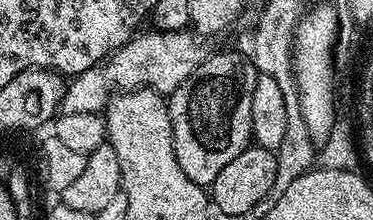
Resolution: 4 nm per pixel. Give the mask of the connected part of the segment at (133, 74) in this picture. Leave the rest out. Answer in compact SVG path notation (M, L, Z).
M185 29L166 33L148 32L138 32L120 49L109 54L102 64L92 65L87 71L76 74L68 82L65 97L61 100L60 112L104 114L111 95L131 93L134 89L151 89L162 95L173 93L175 87L179 87L179 83L183 83L183 79L187 79L187 75L191 75L195 67L201 64L202 42Z

